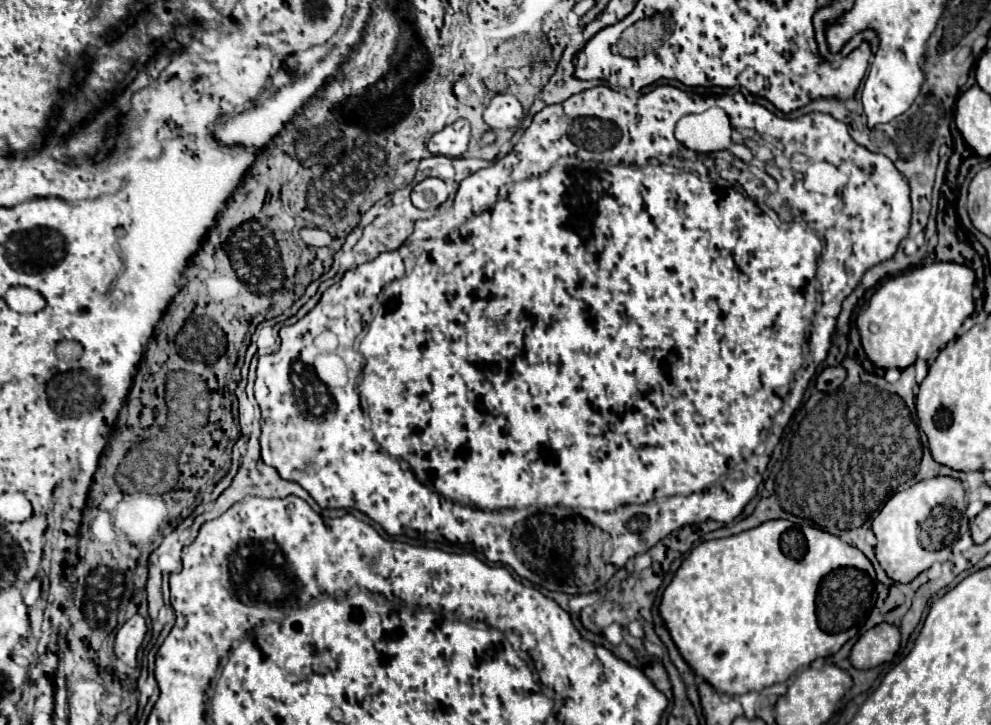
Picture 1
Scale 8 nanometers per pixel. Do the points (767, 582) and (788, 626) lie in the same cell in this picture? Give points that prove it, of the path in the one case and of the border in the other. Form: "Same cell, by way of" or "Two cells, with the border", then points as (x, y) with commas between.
Same cell, by way of (783, 604)

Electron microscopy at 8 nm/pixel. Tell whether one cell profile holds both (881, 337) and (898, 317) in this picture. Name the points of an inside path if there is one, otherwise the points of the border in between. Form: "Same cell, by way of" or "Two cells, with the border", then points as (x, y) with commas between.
Same cell, by way of (895, 331)

